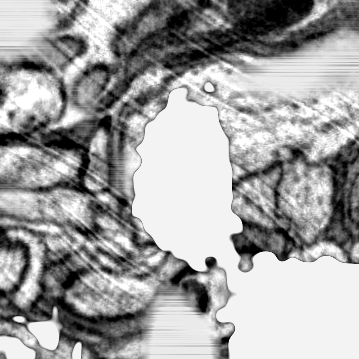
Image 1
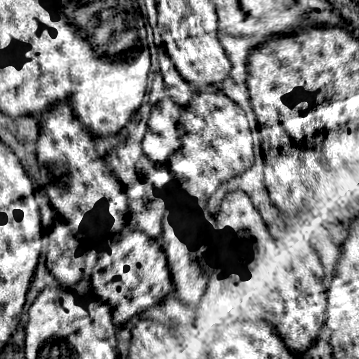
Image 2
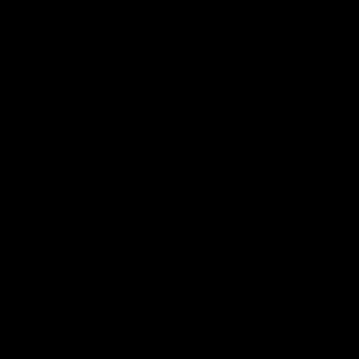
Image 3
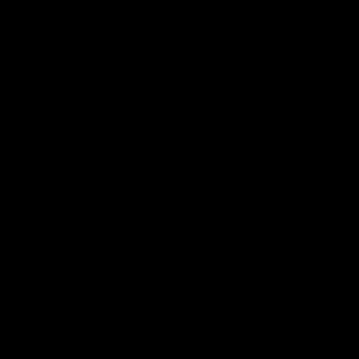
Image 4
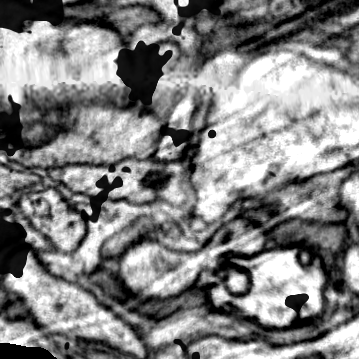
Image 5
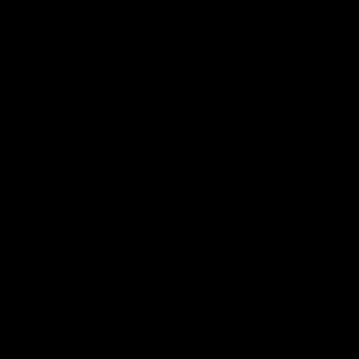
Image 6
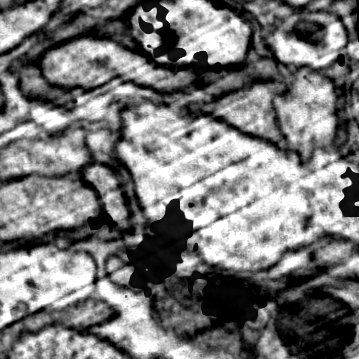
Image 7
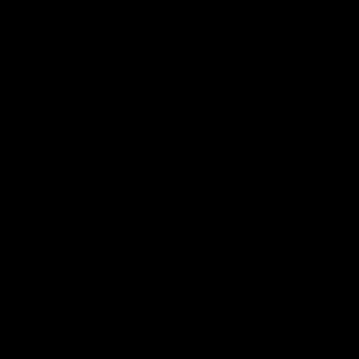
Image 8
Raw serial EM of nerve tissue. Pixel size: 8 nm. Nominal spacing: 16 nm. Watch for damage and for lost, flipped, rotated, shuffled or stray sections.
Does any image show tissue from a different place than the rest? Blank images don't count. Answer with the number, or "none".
2

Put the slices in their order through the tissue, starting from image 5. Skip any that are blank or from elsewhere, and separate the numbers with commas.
5, 1, 7

